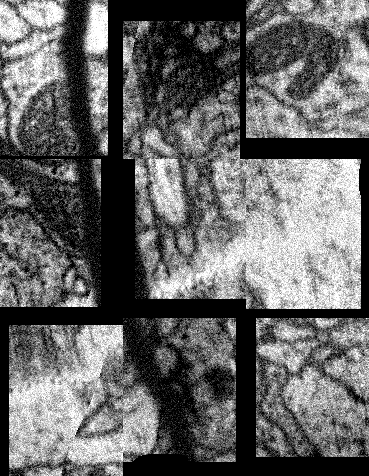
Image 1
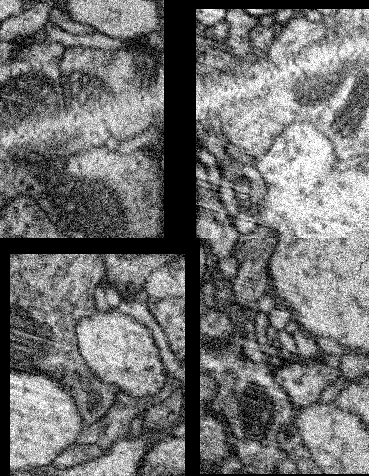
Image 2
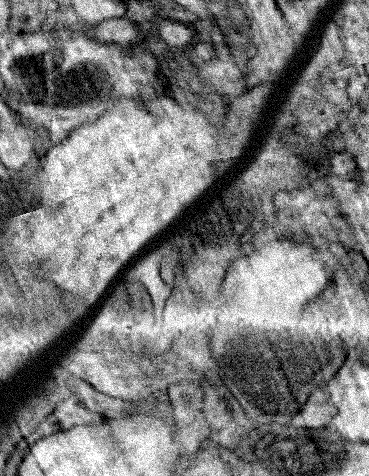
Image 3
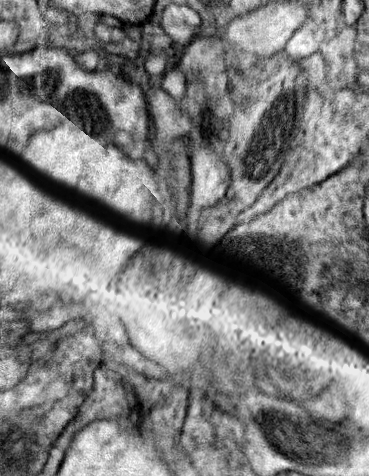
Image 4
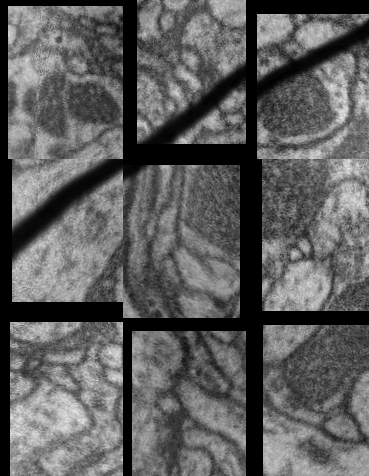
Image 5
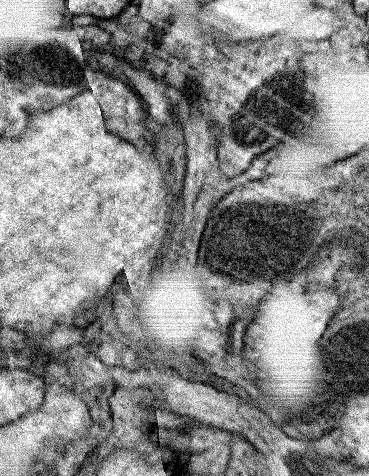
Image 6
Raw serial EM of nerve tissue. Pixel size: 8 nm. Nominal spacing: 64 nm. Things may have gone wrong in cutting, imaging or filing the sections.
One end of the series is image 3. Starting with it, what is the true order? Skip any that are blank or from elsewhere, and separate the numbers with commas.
3, 4, 6, 5, 1, 2

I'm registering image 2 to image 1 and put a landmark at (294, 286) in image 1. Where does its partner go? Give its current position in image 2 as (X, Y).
(329, 306)

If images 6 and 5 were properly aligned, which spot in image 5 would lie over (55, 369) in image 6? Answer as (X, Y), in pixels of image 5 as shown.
(47, 371)

